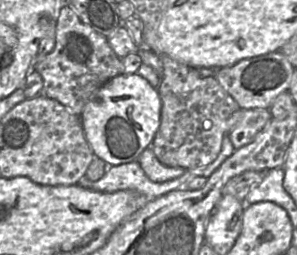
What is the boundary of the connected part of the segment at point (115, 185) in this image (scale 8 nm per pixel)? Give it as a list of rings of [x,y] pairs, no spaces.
[[[226,134],[223,137],[221,150],[212,163],[206,167],[186,169],[176,179],[162,183],[152,182],[145,175],[136,160],[110,167],[104,176],[97,181],[91,181],[86,176],[83,176],[77,184],[88,190],[102,193],[113,193],[123,190],[136,191],[145,196],[147,200],[153,200],[165,193],[182,188],[193,177],[208,178],[234,151],[235,148],[229,139],[229,134]]]

